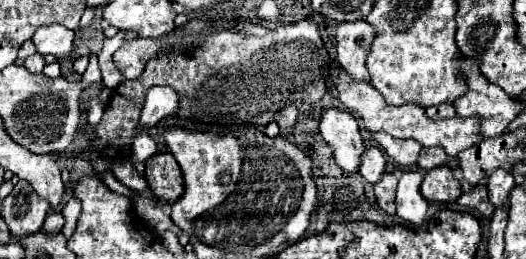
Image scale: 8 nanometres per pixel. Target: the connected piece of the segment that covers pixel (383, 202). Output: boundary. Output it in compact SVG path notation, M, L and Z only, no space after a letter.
M384 173L382 175L382 181L378 185L374 185L378 207L382 211L386 211L388 215L394 215L396 213L396 205L394 205L396 185L398 185L398 177L394 173Z

